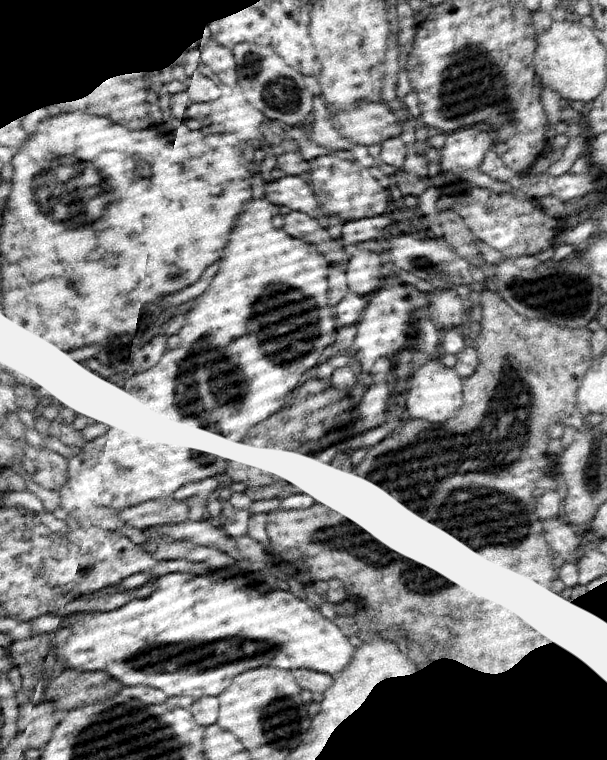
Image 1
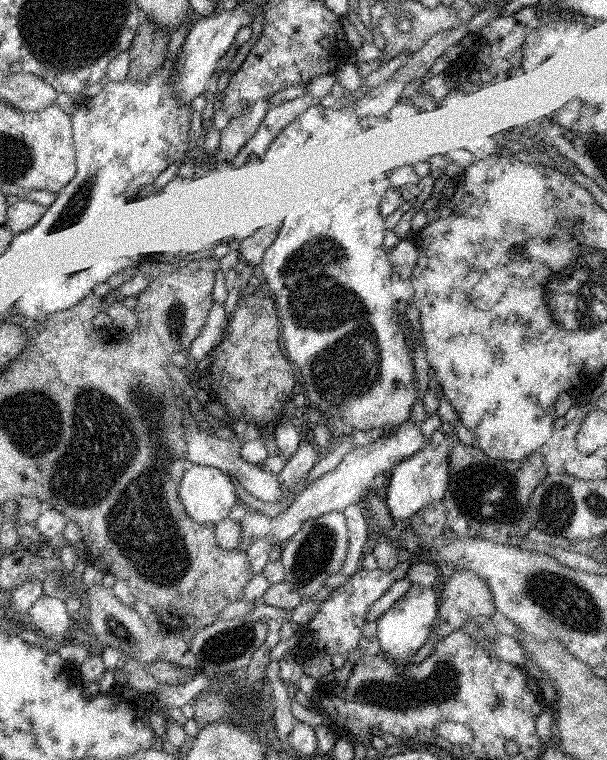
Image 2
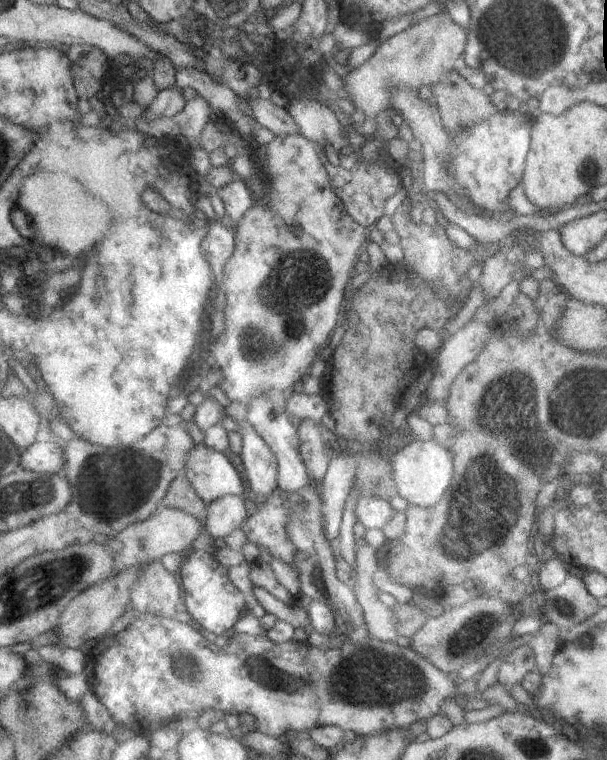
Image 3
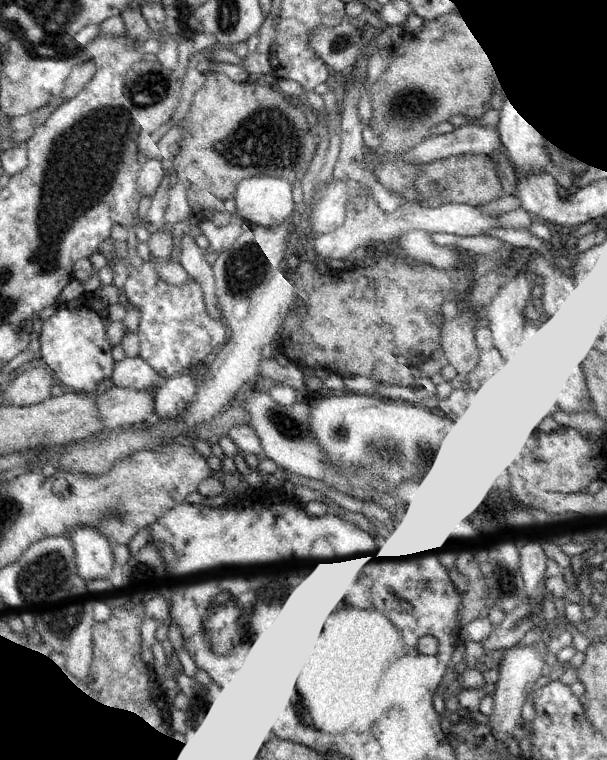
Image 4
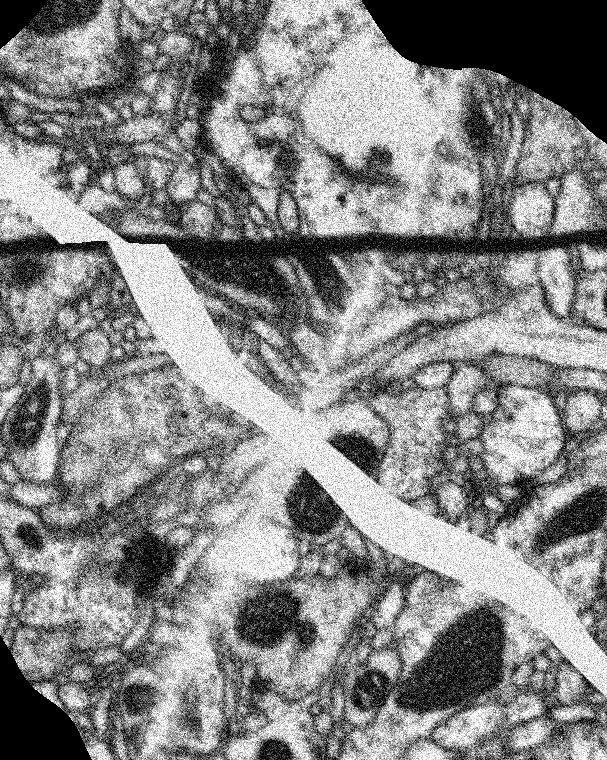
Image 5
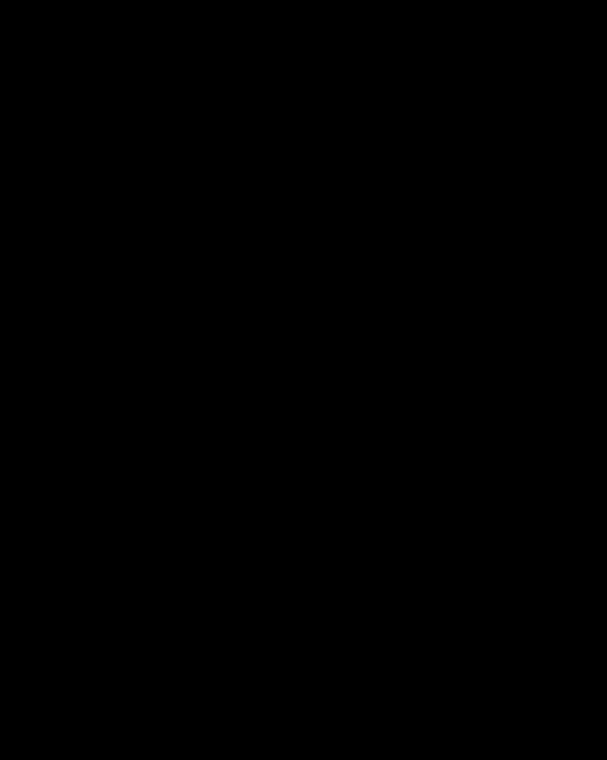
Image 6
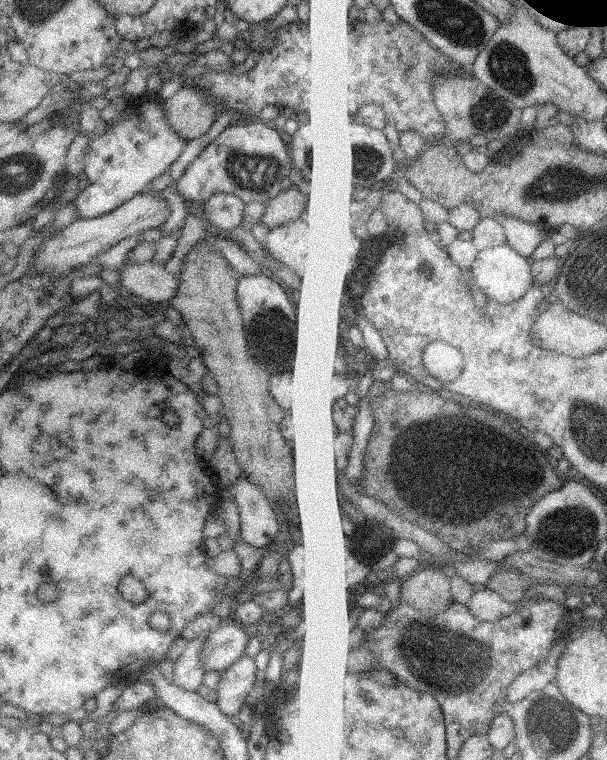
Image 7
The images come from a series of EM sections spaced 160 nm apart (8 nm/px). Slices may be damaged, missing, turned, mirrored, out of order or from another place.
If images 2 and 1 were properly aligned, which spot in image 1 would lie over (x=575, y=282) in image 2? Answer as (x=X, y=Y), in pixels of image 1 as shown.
(x=74, y=207)

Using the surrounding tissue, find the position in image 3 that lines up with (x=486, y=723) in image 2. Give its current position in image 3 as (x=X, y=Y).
(x=134, y=693)

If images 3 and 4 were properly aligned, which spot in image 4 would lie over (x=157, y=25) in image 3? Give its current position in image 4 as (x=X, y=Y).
(x=535, y=692)

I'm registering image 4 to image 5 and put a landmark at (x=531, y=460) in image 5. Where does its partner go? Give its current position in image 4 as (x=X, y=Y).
(x=70, y=319)

